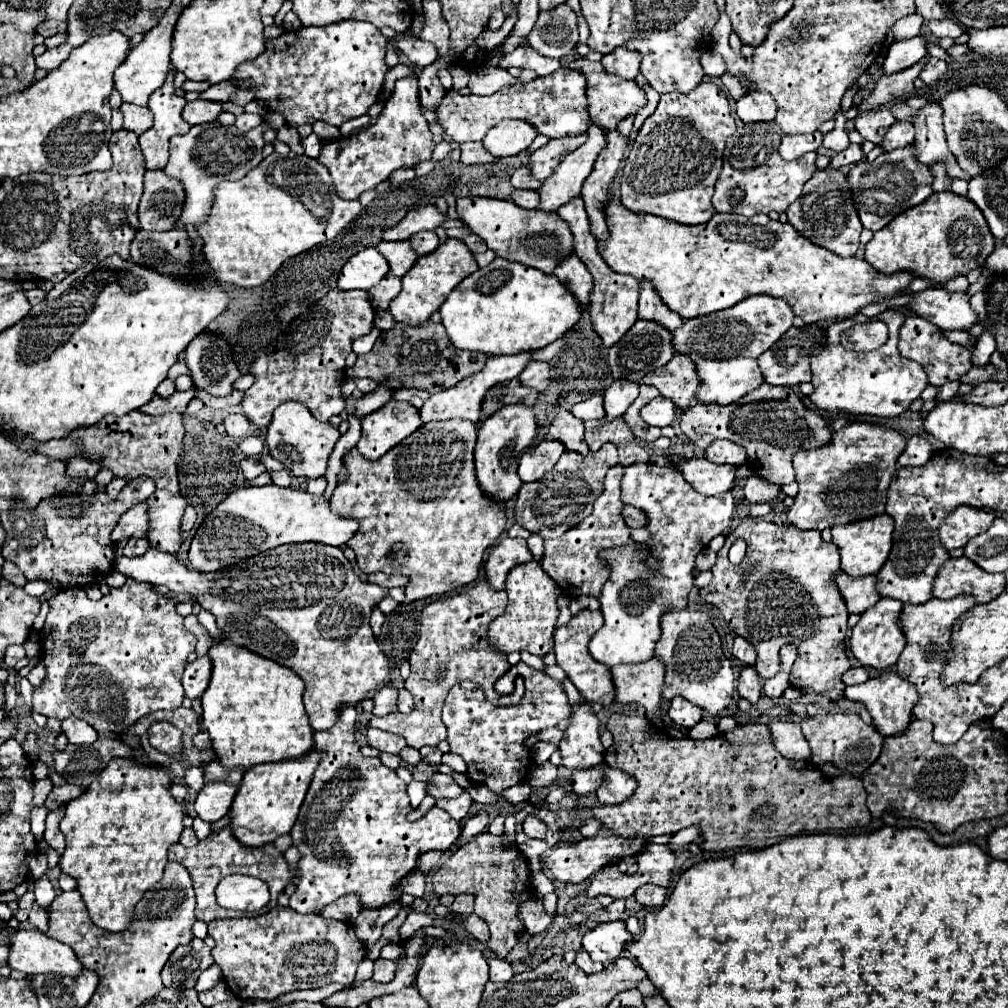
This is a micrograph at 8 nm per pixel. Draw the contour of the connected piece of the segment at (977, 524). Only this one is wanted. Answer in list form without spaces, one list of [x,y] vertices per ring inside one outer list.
[[[958,506],[940,524],[940,528],[938,528],[940,542],[946,550],[962,548],[962,546],[966,546],[966,542],[970,538],[988,530],[992,520],[994,520],[994,512],[990,512],[990,510],[976,510],[972,506]]]

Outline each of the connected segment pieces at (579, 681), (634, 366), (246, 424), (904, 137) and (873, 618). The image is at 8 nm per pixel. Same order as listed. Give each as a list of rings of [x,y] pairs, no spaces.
[[[582,610],[576,616],[570,618],[566,626],[558,626],[554,630],[554,654],[558,660],[558,666],[566,670],[570,682],[578,688],[582,698],[586,702],[598,702],[602,706],[610,706],[614,702],[614,684],[610,678],[610,670],[598,662],[592,660],[588,652],[588,642],[594,636],[594,632],[604,624],[600,610]]]
[[[638,320],[634,324],[634,328],[630,328],[628,334],[610,348],[608,366],[612,370],[614,380],[624,378],[624,380],[630,380],[630,382],[638,382],[648,372],[652,372],[652,370],[664,366],[666,362],[670,362],[672,356],[674,356],[674,350],[670,346],[670,336],[672,336],[672,332],[662,330],[662,326],[658,326],[658,322],[642,322],[642,320]]]
[[[230,414],[226,420],[224,420],[224,428],[226,428],[226,434],[240,440],[244,436],[250,434],[250,420],[242,414]]]
[[[896,122],[884,136],[882,150],[890,152],[896,148],[904,148],[914,144],[914,126],[910,122]]]
[[[880,598],[872,608],[868,608],[858,624],[854,626],[854,634],[850,636],[850,650],[854,658],[864,666],[864,668],[876,668],[876,670],[888,670],[890,666],[896,664],[898,656],[904,650],[906,638],[902,630],[898,630],[898,614],[902,610],[902,602],[894,602],[890,598]]]

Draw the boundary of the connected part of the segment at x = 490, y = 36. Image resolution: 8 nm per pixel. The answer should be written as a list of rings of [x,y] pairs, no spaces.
[[[518,10],[506,18],[504,24],[497,31],[484,30],[484,32],[477,38],[477,45],[481,50],[492,51],[499,46],[507,37],[515,22],[517,21]]]

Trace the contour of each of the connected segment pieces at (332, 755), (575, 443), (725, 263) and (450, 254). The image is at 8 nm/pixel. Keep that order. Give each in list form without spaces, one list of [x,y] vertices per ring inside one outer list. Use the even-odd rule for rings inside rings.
[[[342,706],[336,724],[330,730],[316,732],[314,736],[316,750],[322,754],[322,758],[310,782],[298,820],[290,832],[294,846],[300,852],[298,870],[302,872],[298,888],[290,898],[290,908],[300,914],[318,912],[322,906],[336,902],[344,894],[360,896],[362,908],[378,910],[390,906],[398,902],[394,890],[400,886],[402,878],[416,868],[418,856],[428,850],[448,850],[460,834],[458,822],[438,806],[434,806],[424,818],[416,822],[410,822],[406,818],[408,812],[412,812],[406,794],[406,784],[396,776],[394,770],[382,766],[378,758],[366,758],[360,754],[360,746],[354,740],[354,722],[354,706]]]
[[[560,410],[556,414],[556,418],[552,420],[544,440],[558,440],[570,452],[588,454],[588,446],[584,442],[584,424],[582,424],[582,420],[578,420],[568,410]]]
[[[612,198],[604,206],[604,216],[610,236],[598,240],[598,252],[604,262],[618,274],[630,274],[636,280],[650,280],[662,302],[684,320],[702,314],[712,314],[738,304],[752,294],[770,294],[784,298],[796,316],[806,324],[822,318],[850,318],[860,306],[870,304],[878,296],[896,296],[906,290],[912,282],[912,274],[878,274],[866,260],[854,256],[842,258],[830,250],[814,246],[802,238],[790,224],[774,222],[768,216],[756,214],[752,218],[738,214],[714,214],[708,222],[698,226],[684,226],[666,218],[636,214],[622,206],[620,200]]]
[[[450,238],[448,242],[440,244],[438,250],[430,256],[420,256],[416,264],[408,270],[402,278],[402,292],[390,302],[388,312],[392,314],[394,322],[402,322],[406,326],[420,326],[426,322],[446,300],[448,290],[454,290],[466,276],[478,270],[474,254],[466,248],[464,242]]]

